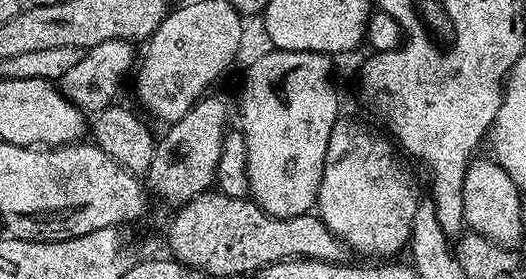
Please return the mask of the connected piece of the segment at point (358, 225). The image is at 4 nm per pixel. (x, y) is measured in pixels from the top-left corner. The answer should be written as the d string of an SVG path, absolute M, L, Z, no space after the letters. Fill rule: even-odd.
M336 121L330 132L330 144L326 144L326 164L322 172L320 194L316 198L318 216L324 221L324 227L335 238L339 238L349 251L356 253L357 250L360 254L369 254L372 257L369 259L372 260L384 260L389 256L396 256L396 253L400 249L403 251L408 244L418 201L416 186L412 183L407 168L400 163L401 155L387 137L379 138L356 122L344 121Z

